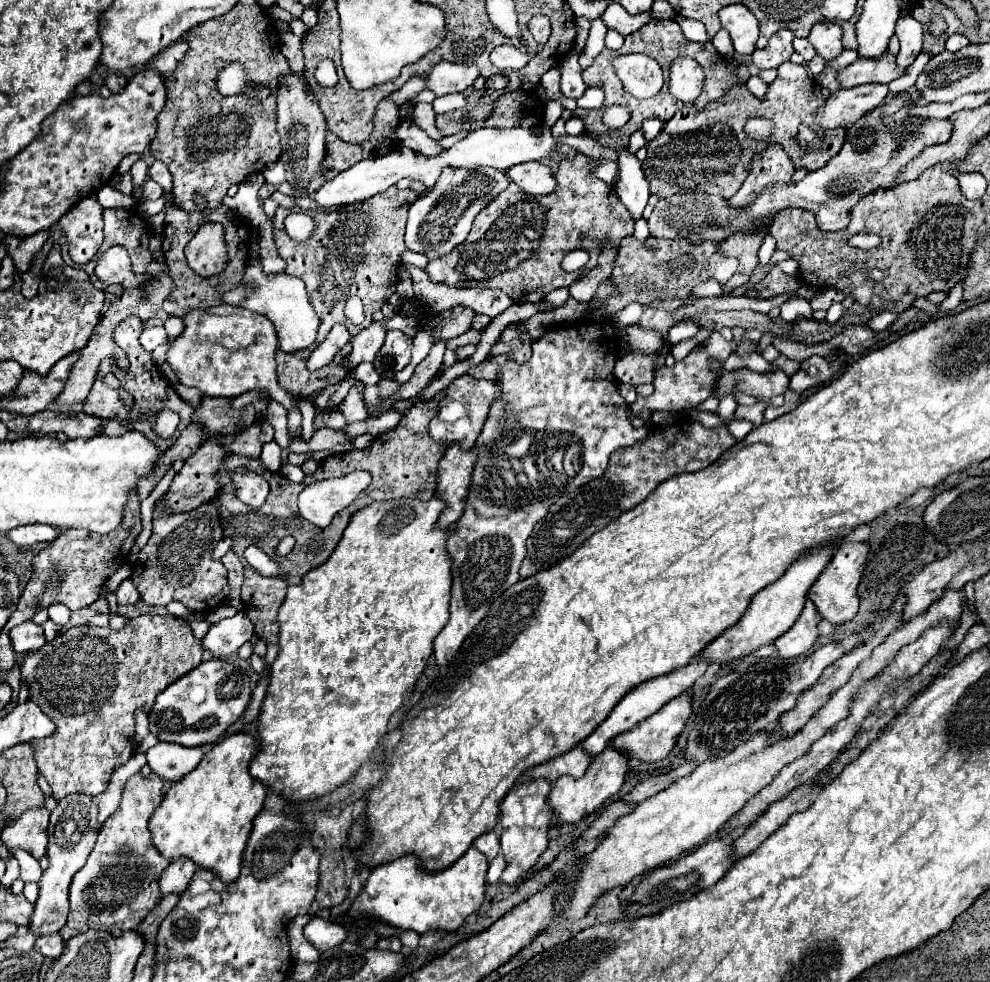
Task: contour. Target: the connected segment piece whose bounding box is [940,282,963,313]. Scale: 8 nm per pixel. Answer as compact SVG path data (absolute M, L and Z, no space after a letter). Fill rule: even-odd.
M962 282L956 284L949 292L945 300L940 305L940 310L943 313L951 313L962 301L963 288Z

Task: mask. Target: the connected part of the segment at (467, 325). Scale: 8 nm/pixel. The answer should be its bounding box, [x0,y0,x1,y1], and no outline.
[438,306,474,340]

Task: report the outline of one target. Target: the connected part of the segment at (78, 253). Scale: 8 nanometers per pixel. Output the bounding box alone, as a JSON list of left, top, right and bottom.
[58,196,102,264]

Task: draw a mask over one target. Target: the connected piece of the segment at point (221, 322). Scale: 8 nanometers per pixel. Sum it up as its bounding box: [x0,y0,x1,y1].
[166,304,292,406]

